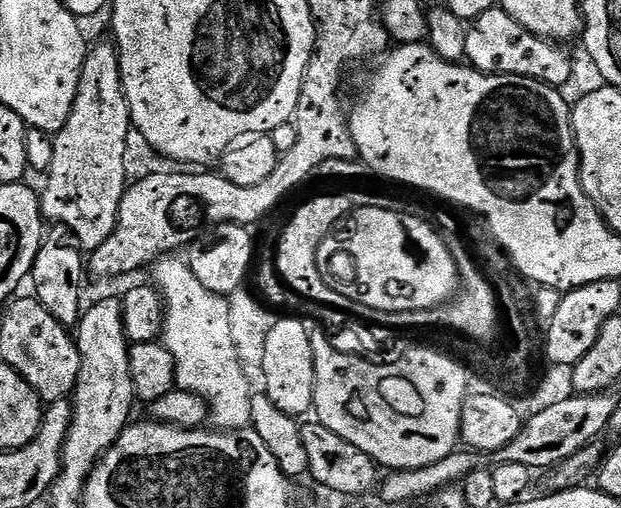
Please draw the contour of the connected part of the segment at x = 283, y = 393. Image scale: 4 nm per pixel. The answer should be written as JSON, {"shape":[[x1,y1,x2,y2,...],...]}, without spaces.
{"shape":[[282,317,276,320,269,331,269,339,265,339,265,387,262,392,272,401,277,410,294,419,301,418,302,413,310,414,315,403,315,360,311,346,311,329,303,321,295,317]]}

